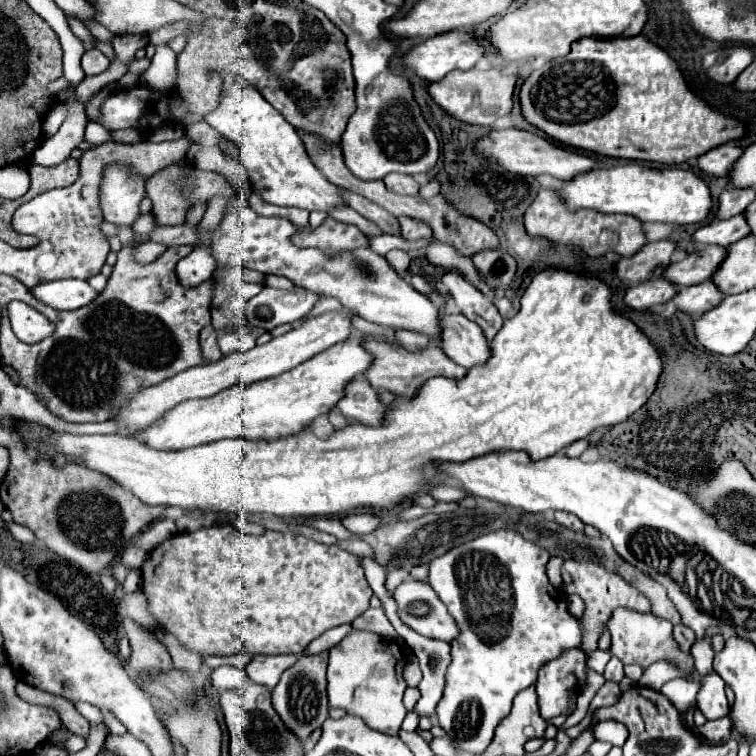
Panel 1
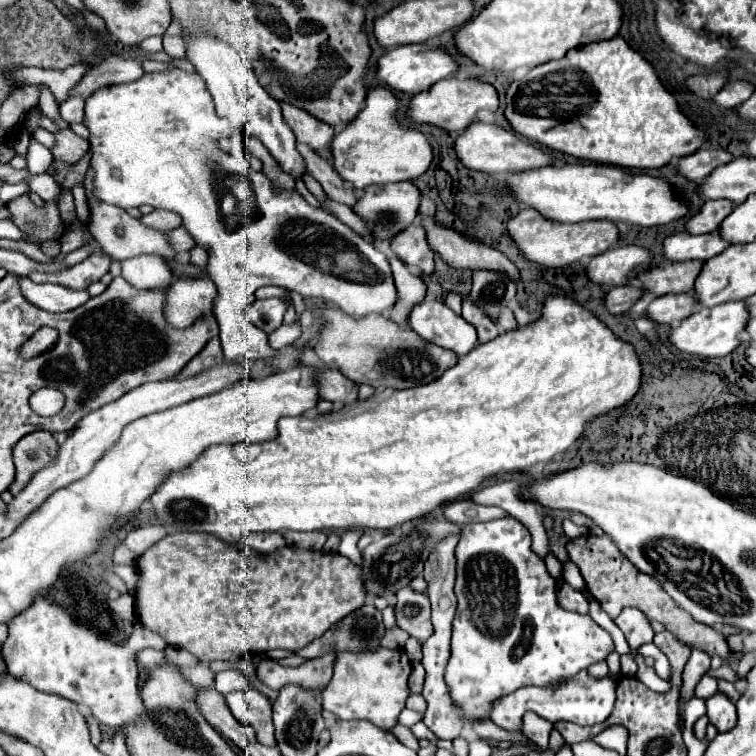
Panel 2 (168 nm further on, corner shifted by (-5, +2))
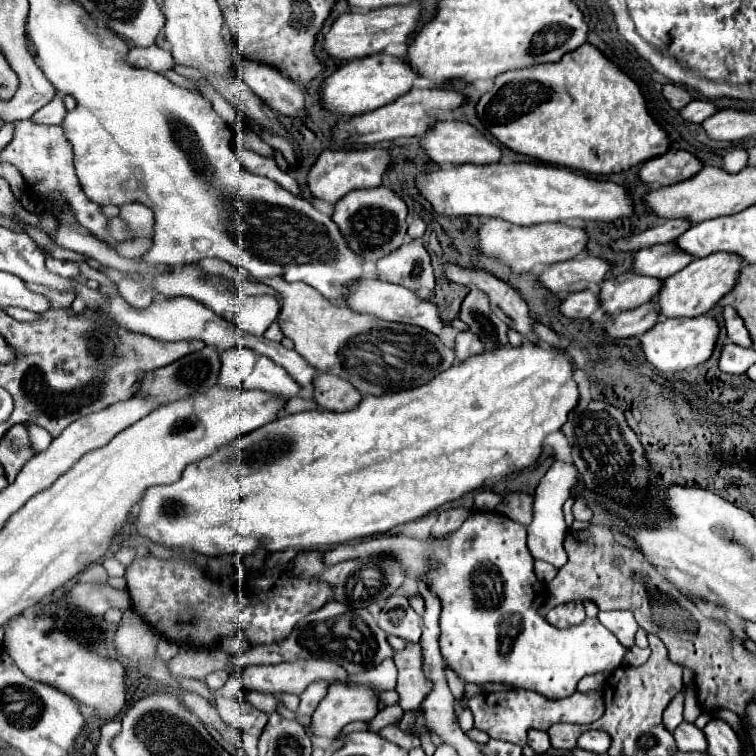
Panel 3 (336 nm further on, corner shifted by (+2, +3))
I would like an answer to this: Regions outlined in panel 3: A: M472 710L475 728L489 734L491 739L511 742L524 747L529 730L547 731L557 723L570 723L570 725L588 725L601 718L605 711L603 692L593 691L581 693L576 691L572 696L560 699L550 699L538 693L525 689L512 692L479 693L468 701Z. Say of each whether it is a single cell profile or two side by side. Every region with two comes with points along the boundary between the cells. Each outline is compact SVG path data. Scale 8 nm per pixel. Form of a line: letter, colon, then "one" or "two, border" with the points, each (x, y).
A: one

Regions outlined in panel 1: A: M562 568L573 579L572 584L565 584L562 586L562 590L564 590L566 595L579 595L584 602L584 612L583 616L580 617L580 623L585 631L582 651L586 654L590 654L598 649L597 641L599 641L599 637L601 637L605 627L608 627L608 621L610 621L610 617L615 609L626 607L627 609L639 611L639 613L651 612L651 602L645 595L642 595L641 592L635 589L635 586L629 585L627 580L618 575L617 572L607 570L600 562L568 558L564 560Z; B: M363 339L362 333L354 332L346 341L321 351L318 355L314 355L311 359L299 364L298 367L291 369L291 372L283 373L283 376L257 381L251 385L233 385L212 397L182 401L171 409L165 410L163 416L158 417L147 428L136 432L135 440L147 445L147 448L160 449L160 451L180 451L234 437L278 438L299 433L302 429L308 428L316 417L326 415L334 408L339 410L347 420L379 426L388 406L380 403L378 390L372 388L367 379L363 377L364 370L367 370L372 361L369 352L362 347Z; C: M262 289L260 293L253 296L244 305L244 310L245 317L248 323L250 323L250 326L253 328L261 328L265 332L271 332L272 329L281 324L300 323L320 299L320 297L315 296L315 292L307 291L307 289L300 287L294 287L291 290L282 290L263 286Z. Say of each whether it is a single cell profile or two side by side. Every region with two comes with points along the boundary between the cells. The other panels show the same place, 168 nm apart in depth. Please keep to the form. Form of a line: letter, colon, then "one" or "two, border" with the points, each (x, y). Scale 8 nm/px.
A: one
B: two, border (362, 374), (357, 374), (346, 383), (343, 393), (336, 401), (336, 407)
C: one

